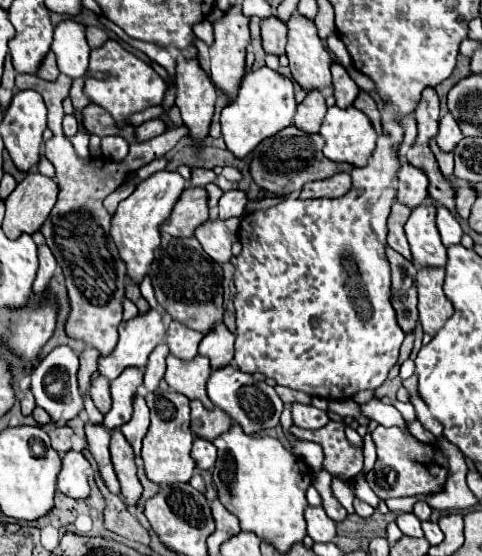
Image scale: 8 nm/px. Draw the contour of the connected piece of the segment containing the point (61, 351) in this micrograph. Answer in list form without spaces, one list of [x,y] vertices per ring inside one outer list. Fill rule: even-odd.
[[[59,346],[53,352],[49,352],[39,366],[31,374],[31,392],[35,396],[37,406],[45,408],[55,424],[67,424],[71,418],[75,418],[83,408],[83,398],[77,388],[77,370],[79,370],[79,356],[69,346]]]

